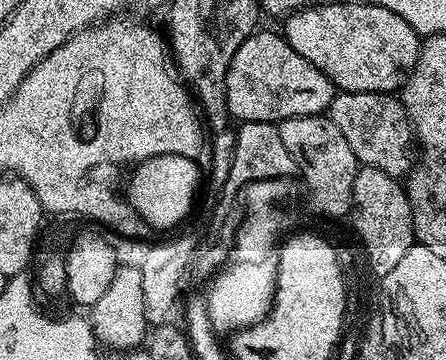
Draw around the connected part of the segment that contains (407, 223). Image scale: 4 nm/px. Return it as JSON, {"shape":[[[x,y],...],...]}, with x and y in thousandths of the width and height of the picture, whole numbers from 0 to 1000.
{"shape":[[[805,467],[798,508],[789,508],[789,569],[780,594],[783,611],[794,611],[794,636],[803,644],[800,667],[816,694],[821,733],[841,772],[854,775],[915,708],[915,697],[933,678],[926,642],[924,575],[917,569],[917,542],[904,506],[890,492],[874,492],[850,469]]]}

